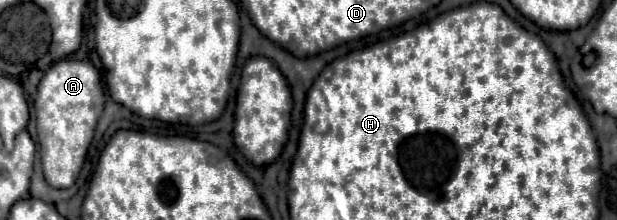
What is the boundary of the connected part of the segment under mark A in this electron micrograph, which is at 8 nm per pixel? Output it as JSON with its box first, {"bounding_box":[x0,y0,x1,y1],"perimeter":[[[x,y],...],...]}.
{"bounding_box":[34,59,104,189],"perimeter":[[[60,59],[52,63],[52,67],[48,67],[44,77],[40,79],[34,109],[44,177],[56,189],[72,187],[82,169],[90,141],[94,137],[98,117],[104,109],[100,73],[90,61]]]}

